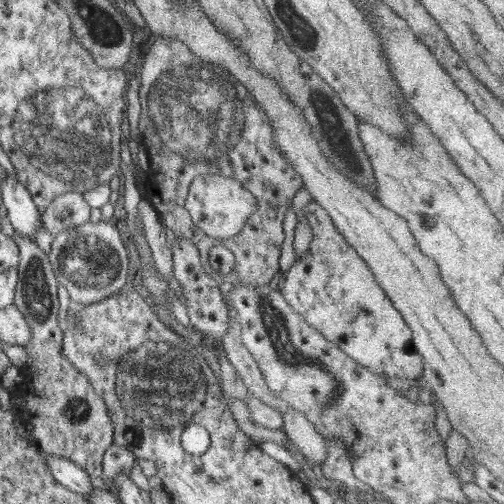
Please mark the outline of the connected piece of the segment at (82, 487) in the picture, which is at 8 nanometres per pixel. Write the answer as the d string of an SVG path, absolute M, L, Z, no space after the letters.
M43 454L44 462L48 465L48 469L52 476L62 483L68 490L76 494L82 494L82 498L89 500L92 494L92 483L90 483L89 474L75 462L68 460L68 458L60 458L56 454Z

